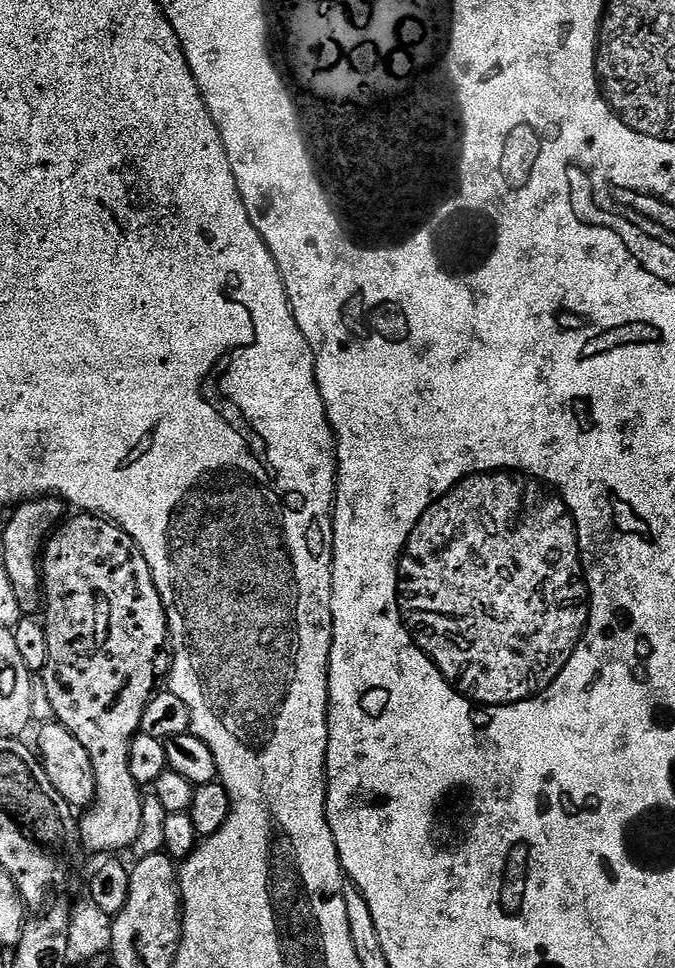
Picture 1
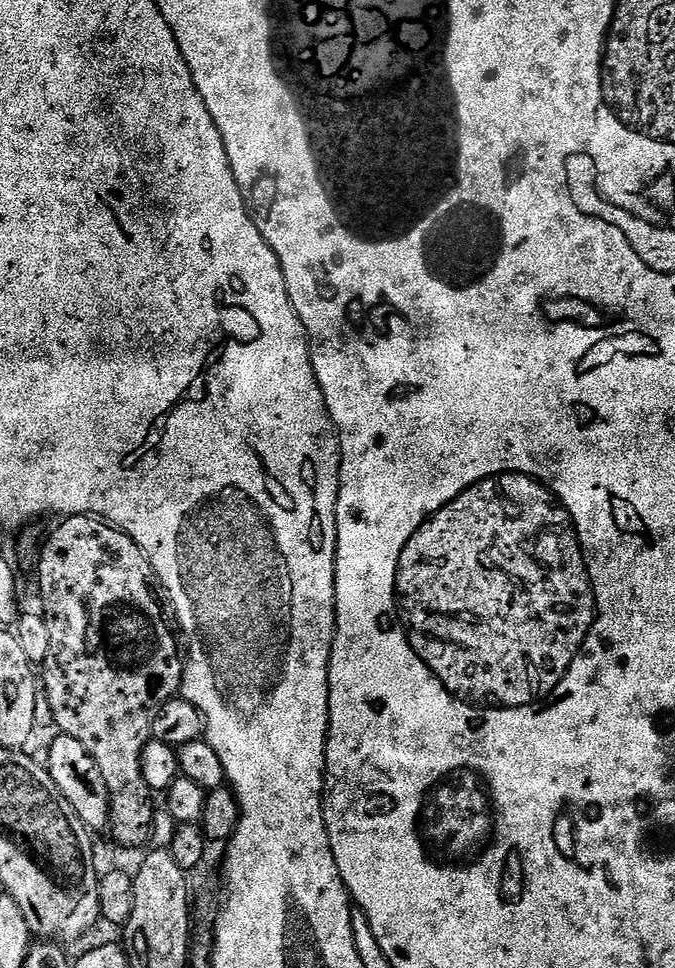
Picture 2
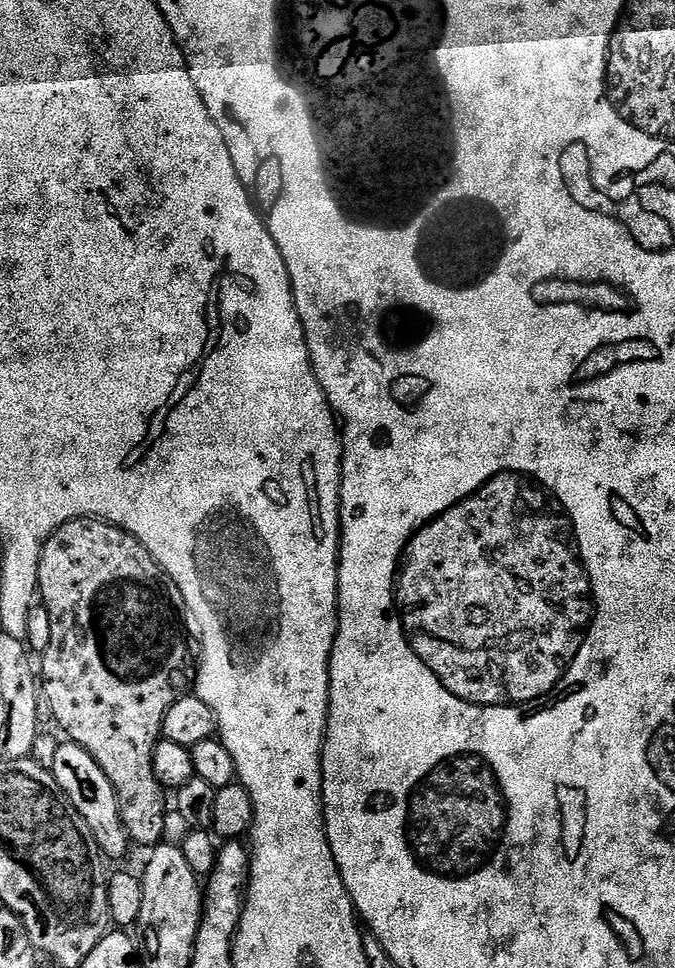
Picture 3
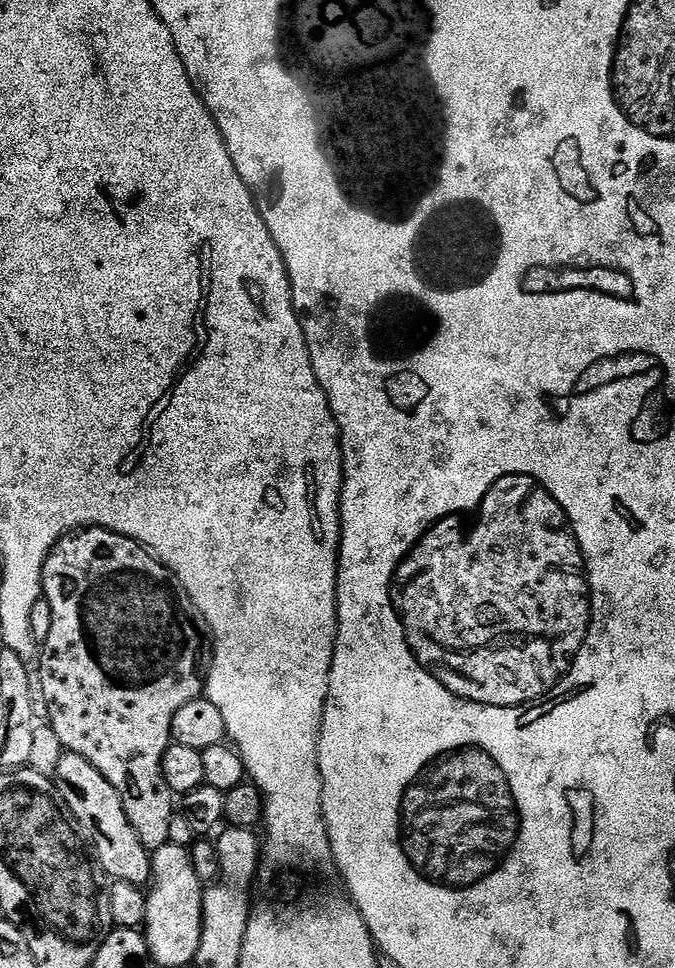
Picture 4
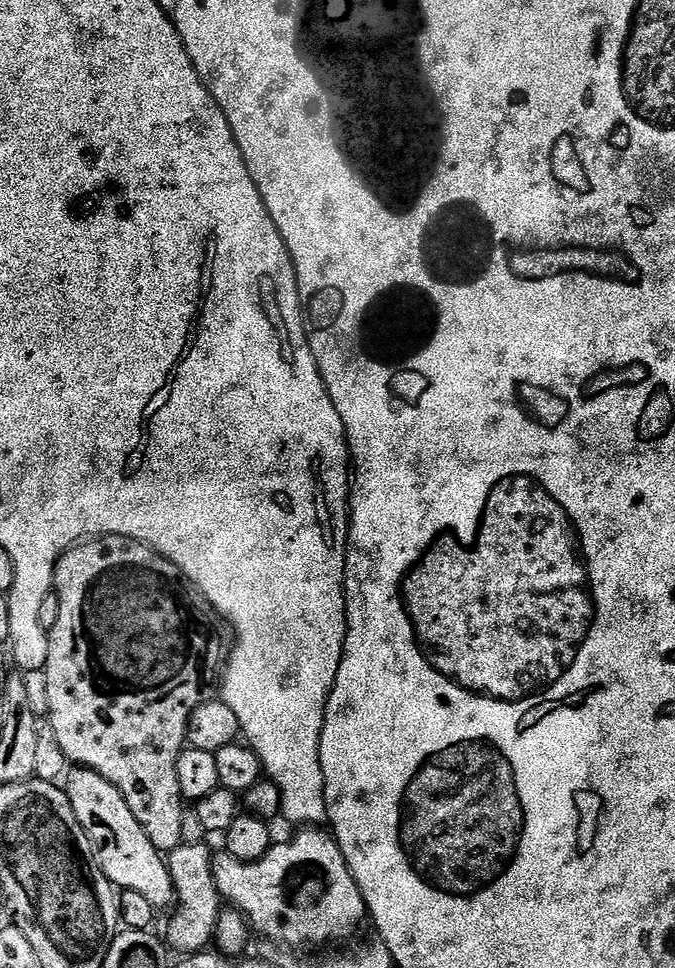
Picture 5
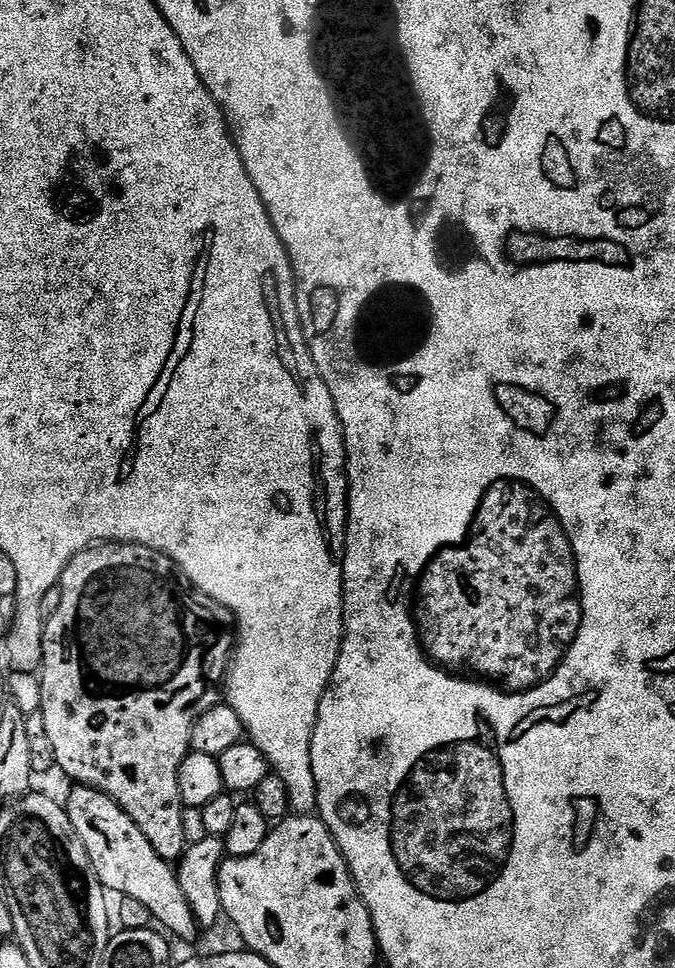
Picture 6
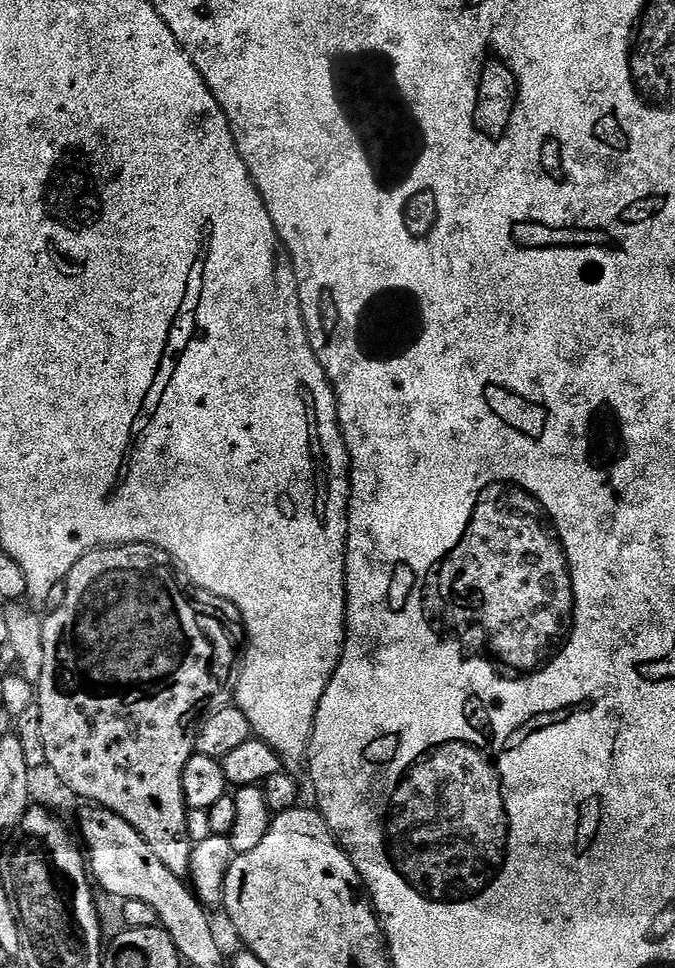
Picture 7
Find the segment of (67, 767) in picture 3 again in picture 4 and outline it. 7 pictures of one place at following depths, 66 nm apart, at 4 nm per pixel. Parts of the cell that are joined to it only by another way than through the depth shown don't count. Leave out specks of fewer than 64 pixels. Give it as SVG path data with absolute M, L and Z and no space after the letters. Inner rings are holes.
M65 751L58 762L54 780L58 785L59 799L66 805L71 819L85 837L88 835L92 839L92 844L96 847L95 859L98 861L99 871L103 875L105 872L112 876L113 881L147 885L152 878L152 857L149 849L142 846L114 786L106 782L106 778L93 764L86 762L78 753L69 751Z

